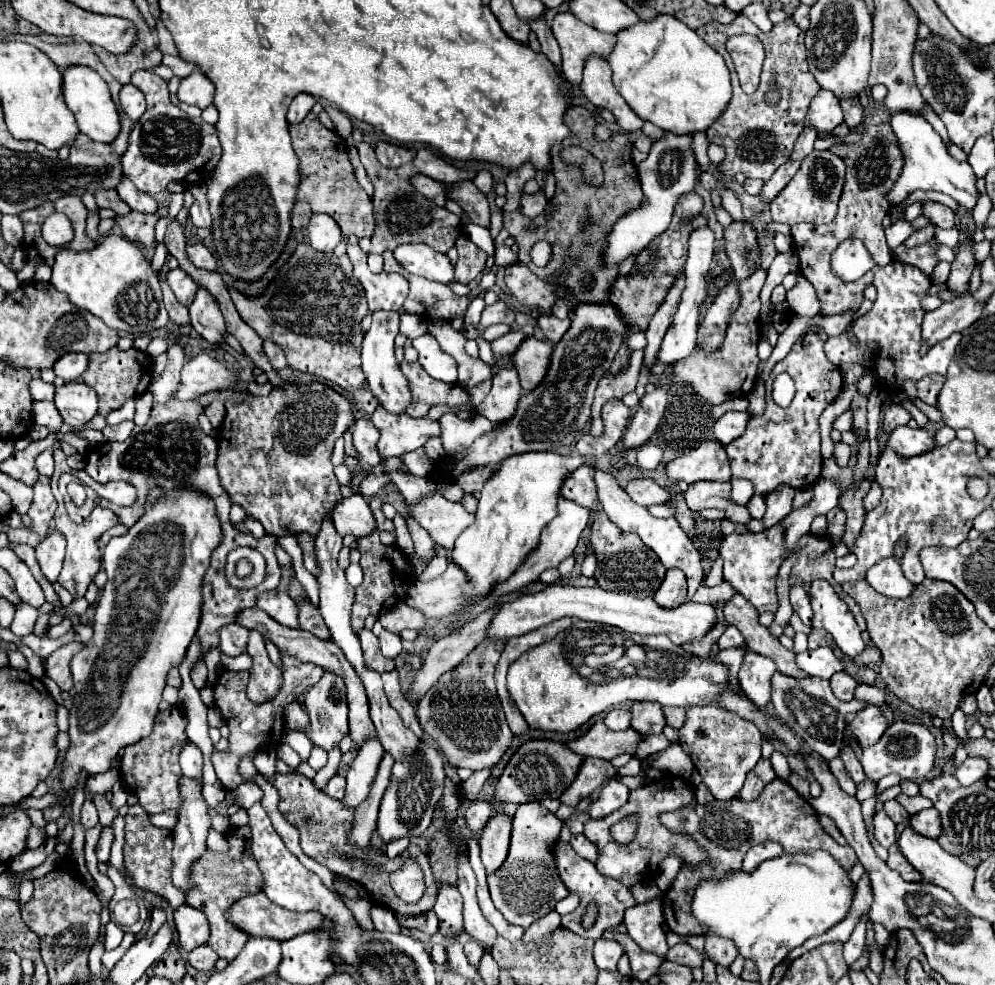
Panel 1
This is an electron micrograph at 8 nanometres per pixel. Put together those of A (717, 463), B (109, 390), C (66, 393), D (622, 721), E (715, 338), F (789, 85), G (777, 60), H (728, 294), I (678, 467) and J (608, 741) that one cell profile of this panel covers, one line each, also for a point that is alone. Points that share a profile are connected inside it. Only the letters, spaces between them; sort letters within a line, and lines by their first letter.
A I
B
C
D
E H
F G
J

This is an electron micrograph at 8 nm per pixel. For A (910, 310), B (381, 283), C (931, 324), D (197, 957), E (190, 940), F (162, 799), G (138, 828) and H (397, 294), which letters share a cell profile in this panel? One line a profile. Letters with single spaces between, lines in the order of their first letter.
A
B H
C
D
E
F
G

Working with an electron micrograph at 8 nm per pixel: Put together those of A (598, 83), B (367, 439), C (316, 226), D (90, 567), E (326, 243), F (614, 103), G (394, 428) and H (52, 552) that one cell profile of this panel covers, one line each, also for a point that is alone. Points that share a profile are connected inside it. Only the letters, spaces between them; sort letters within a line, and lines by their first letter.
A F
B
C E
D
G
H

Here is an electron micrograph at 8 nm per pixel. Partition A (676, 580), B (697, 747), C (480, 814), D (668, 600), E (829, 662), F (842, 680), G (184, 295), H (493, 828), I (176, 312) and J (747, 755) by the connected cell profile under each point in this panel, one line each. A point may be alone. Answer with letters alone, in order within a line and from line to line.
A D
B J
C
E
F
G
H
I

